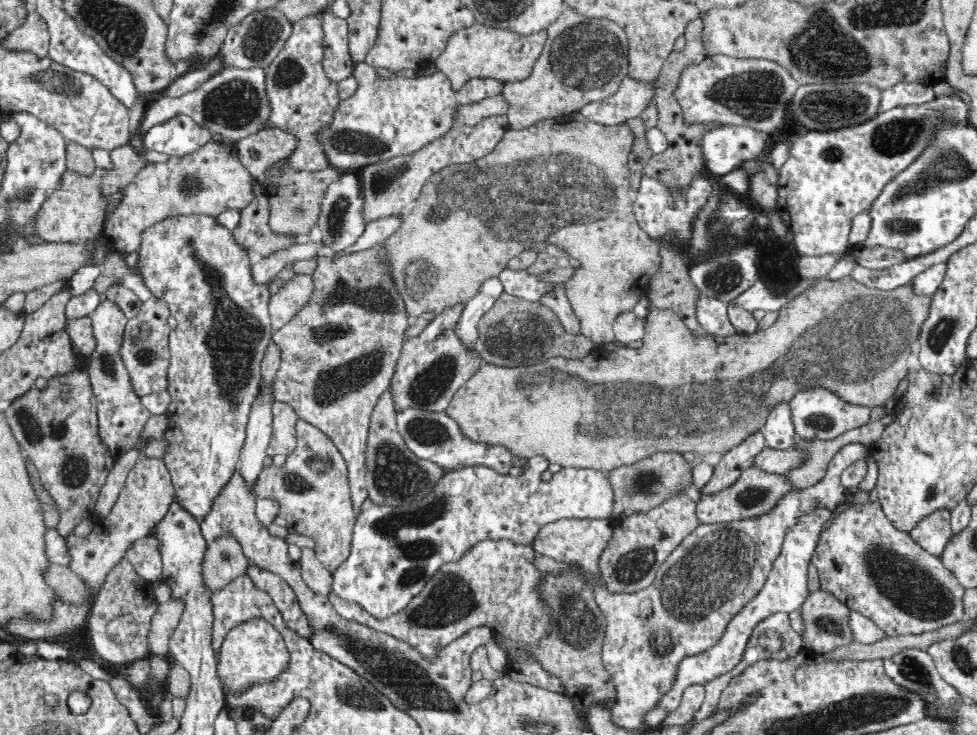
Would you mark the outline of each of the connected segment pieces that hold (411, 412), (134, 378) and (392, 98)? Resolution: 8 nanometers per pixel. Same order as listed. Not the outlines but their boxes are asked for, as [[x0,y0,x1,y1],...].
[[396,404,517,475],[120,296,171,396],[317,62,505,171]]

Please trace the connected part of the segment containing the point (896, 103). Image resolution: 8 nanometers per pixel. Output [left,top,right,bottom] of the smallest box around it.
[880,83,935,112]

